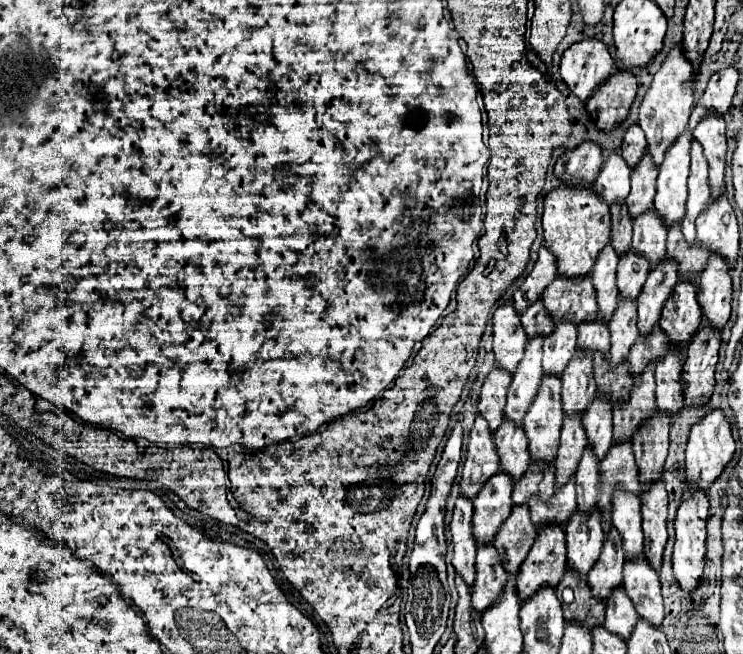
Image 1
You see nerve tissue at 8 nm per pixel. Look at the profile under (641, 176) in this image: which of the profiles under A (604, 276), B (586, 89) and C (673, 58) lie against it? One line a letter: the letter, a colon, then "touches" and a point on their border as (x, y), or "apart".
A: apart
B: apart
C: touches (651, 160)

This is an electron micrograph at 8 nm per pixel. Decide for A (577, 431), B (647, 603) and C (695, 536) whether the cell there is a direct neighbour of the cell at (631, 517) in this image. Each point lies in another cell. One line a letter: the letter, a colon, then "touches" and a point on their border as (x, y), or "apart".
A: apart
B: touches (634, 558)
C: apart

